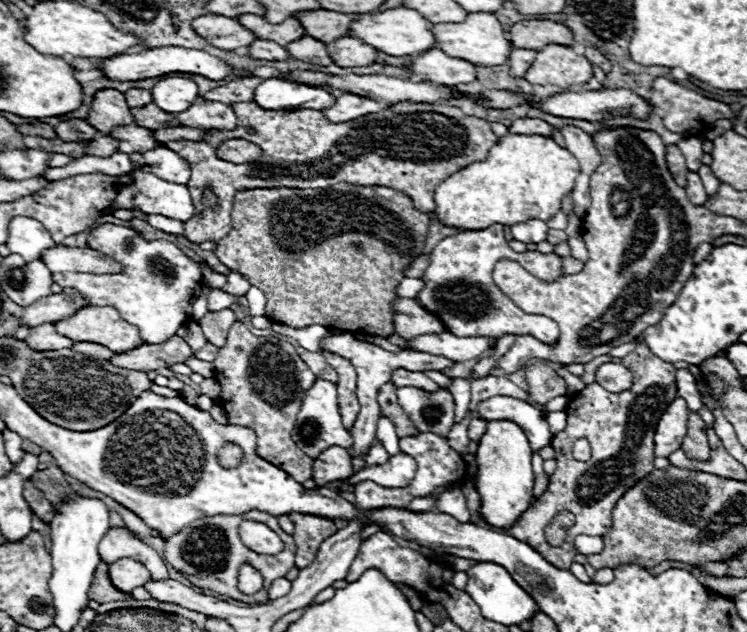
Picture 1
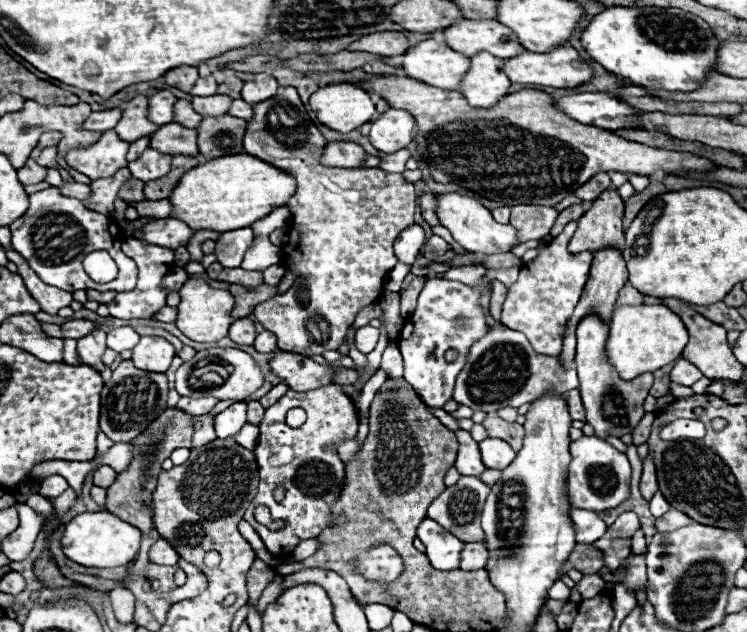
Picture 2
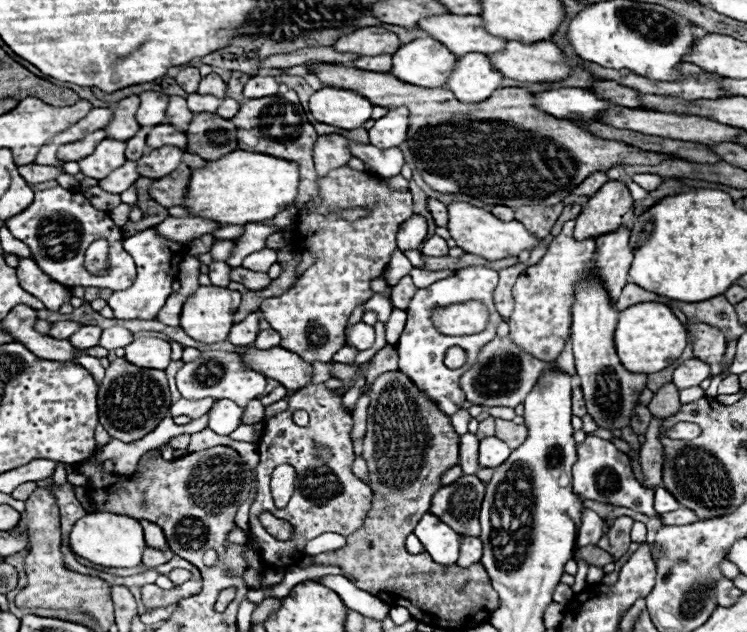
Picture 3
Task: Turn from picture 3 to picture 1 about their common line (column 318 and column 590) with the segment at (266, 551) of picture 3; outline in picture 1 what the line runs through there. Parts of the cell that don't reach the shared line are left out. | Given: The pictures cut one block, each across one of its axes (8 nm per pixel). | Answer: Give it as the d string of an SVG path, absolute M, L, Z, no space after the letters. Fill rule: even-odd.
M644 342L638 344L634 352L622 358L622 364L634 374L634 384L622 393L608 392L596 382L580 390L568 400L566 414L568 424L562 432L554 434L552 448L556 450L556 472L548 478L548 486L536 504L524 512L518 524L512 528L512 536L530 544L556 568L570 568L574 560L574 536L602 536L612 528L612 508L616 500L632 488L640 478L654 470L654 434L656 424L670 402L678 396L676 388L676 368L670 362L658 360ZM620 396L628 396L628 402L620 402ZM578 438L586 438L592 446L590 462L576 462L572 456L572 446ZM568 510L576 516L576 524L568 530L566 542L558 548L548 546L544 540L544 528L554 518L554 514Z

